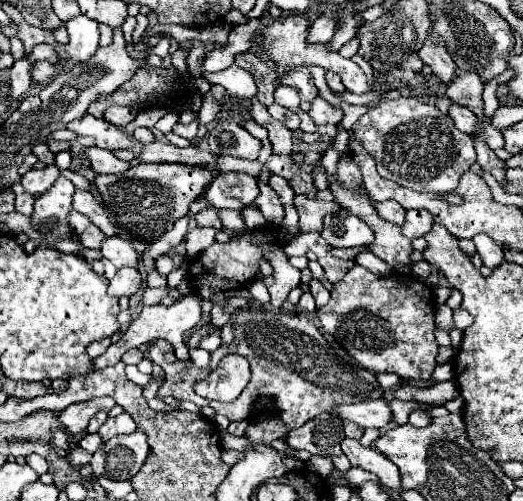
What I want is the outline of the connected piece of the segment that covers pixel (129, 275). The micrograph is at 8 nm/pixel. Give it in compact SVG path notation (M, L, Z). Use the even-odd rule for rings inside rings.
M120 267L118 273L110 279L108 293L110 293L110 297L122 297L122 295L130 297L140 287L142 287L142 277L140 277L138 269L134 269L134 267Z

